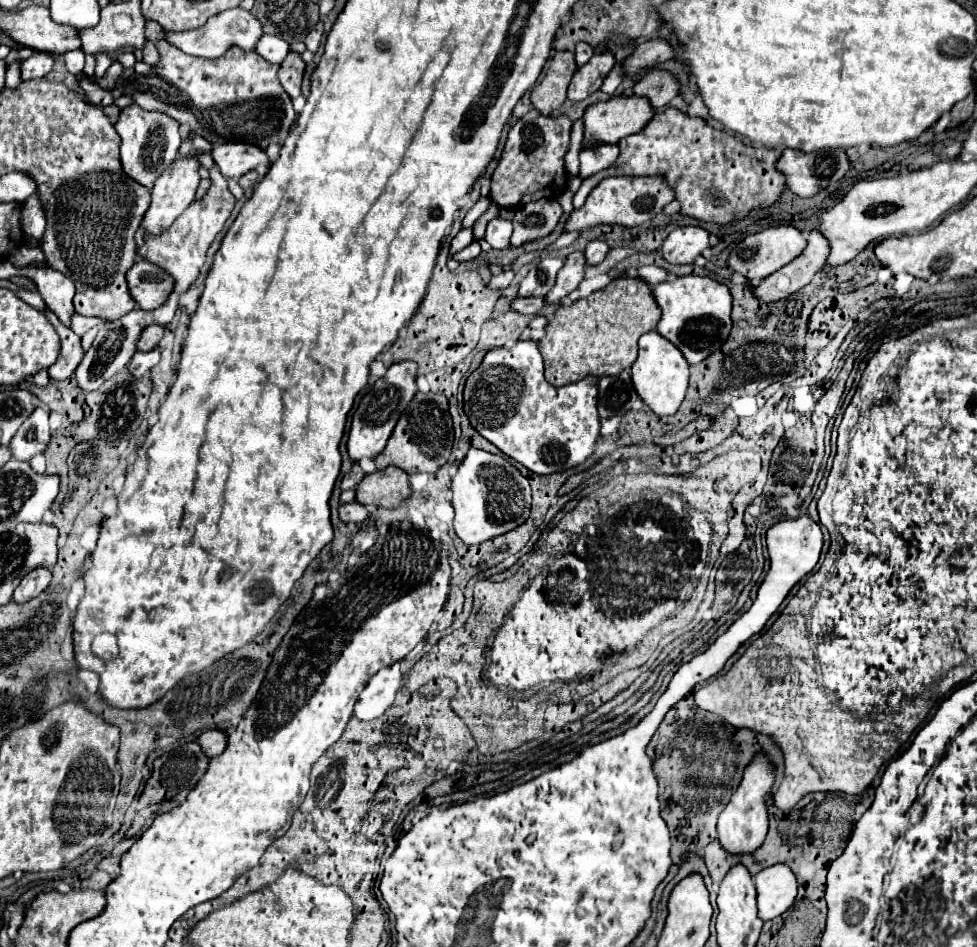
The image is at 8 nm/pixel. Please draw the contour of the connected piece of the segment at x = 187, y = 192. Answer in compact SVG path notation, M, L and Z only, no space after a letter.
M178 155L178 159L156 179L156 185L152 189L150 207L142 219L142 229L148 235L164 233L176 221L176 217L180 217L180 213L184 213L184 209L188 209L188 205L194 201L194 193L196 193L196 187L200 183L198 165L200 163L194 159L194 155L188 155L188 157Z

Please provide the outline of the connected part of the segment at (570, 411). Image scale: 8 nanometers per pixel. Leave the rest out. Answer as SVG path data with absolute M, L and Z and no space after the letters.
M518 341L514 347L496 347L486 353L480 367L466 379L464 385L464 413L470 425L504 455L522 463L538 475L558 473L584 463L600 437L600 419L596 411L598 377L586 377L568 387L554 387L544 379L544 363L536 341Z

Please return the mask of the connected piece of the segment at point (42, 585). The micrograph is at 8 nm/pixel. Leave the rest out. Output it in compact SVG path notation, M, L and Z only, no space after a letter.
M44 567L24 575L24 579L20 581L20 585L14 591L14 603L26 603L26 601L38 597L48 587L50 579L52 579L52 573Z

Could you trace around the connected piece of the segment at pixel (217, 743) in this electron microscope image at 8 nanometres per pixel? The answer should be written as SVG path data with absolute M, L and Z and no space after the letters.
M210 729L210 731L204 731L200 737L198 737L198 743L202 745L202 749L210 755L210 757L216 757L224 751L226 747L226 733L224 731L218 731L218 729Z

